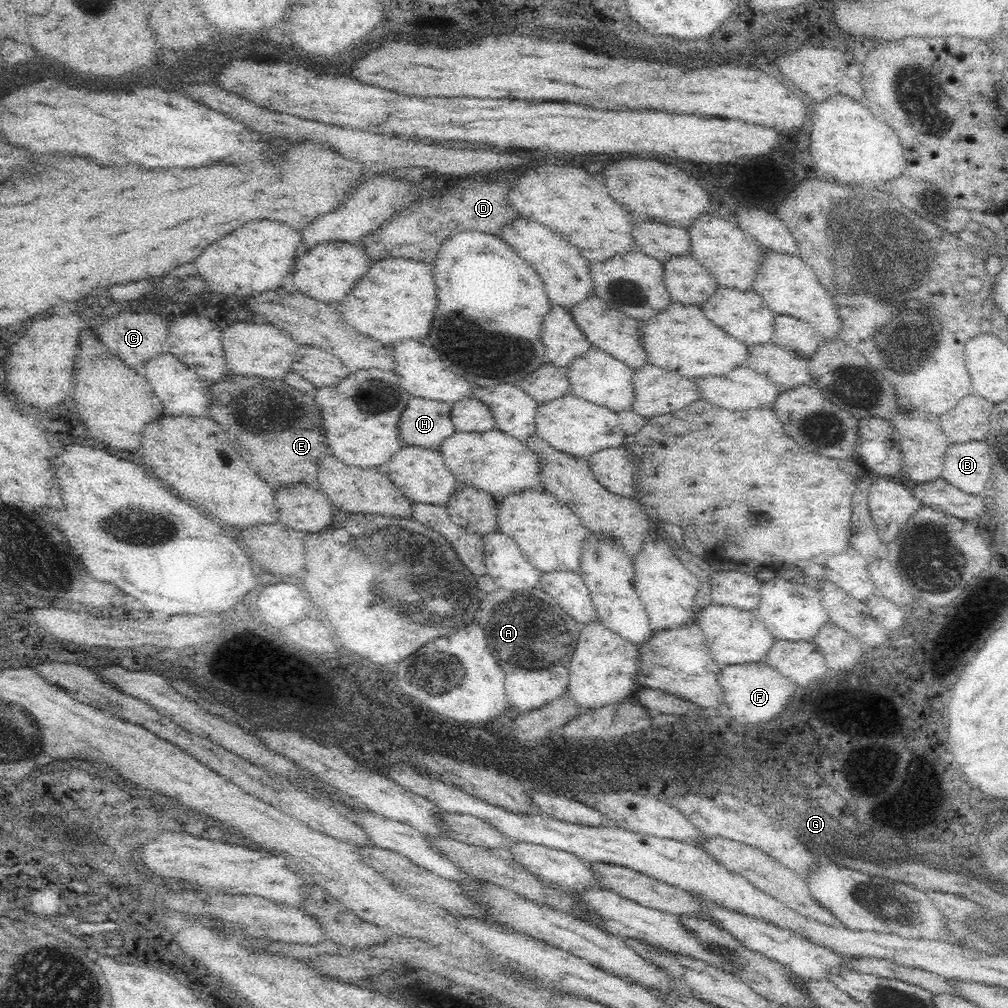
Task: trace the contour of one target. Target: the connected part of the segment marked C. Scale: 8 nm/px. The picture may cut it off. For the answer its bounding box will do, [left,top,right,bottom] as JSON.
[98,311,168,372]

